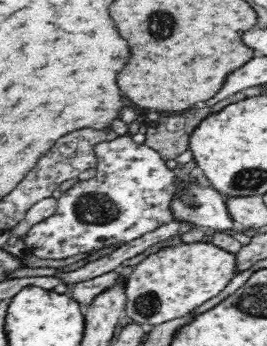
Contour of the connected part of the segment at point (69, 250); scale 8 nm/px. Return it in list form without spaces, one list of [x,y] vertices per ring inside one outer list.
[[[129,134],[120,135],[111,141],[96,144],[98,173],[91,180],[80,181],[70,190],[63,192],[63,197],[57,201],[54,215],[32,226],[30,232],[23,238],[20,249],[44,260],[64,260],[76,254],[95,253],[100,248],[115,246],[115,248],[136,240],[159,226],[173,221],[170,200],[174,192],[182,189],[185,184],[174,184],[176,171],[166,168],[165,160],[158,152],[132,141]]]

